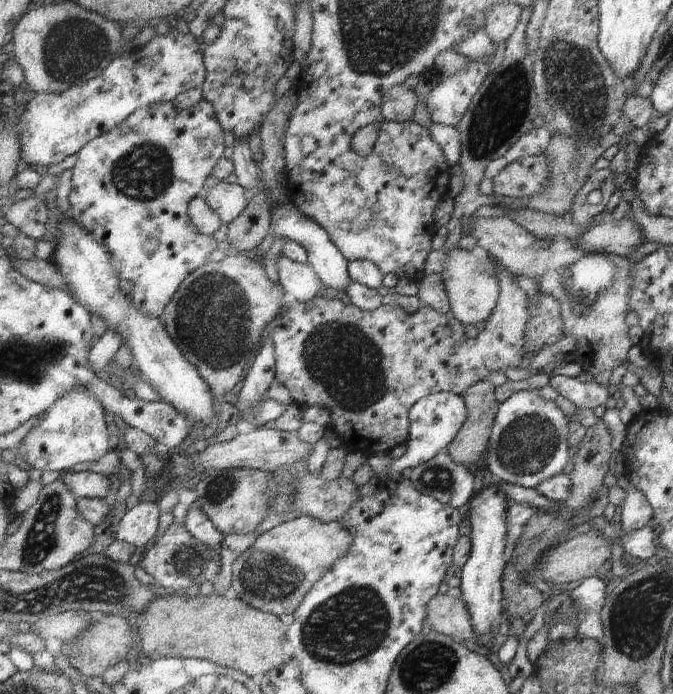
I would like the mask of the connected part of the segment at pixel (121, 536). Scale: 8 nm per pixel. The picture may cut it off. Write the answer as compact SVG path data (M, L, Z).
M143 502L127 511L120 520L116 530L116 538L133 547L149 544L159 532L159 518L162 511L156 502Z

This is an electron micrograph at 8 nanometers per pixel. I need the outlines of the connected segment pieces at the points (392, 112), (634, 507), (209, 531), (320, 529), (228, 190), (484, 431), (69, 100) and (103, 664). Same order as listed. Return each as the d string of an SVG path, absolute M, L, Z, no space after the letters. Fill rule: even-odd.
M393 86L389 92L384 94L382 112L387 121L405 123L413 121L413 115L417 110L419 98L414 90L407 86Z
M630 483L624 491L622 501L620 528L625 532L632 532L646 527L647 522L652 518L652 511L643 494L634 488Z
M197 502L189 506L184 526L194 538L199 539L207 547L211 547L217 555L221 553L226 535L213 525L213 522L201 511Z
M302 516L284 522L258 536L258 540L246 552L243 552L234 563L232 588L245 603L261 611L283 616L293 614L303 602L305 594L332 569L333 564L342 558L352 546L352 534L339 521L320 522L319 519Z
M219 181L211 189L206 188L203 197L221 216L221 221L228 226L245 212L250 201L250 191L238 182L229 184L226 181Z
M489 380L471 386L465 399L468 420L446 452L456 464L474 470L476 462L485 458L500 404L496 388Z
M176 29L172 33L168 33L165 35L155 35L146 45L133 48L129 52L126 52L122 56L116 57L113 60L113 63L103 72L102 76L97 76L97 78L93 78L93 80L89 80L87 84L83 84L83 86L73 86L65 92L61 92L61 94L46 94L43 92L37 92L34 94L31 100L27 103L25 108L25 112L22 117L17 118L17 124L15 125L15 130L19 133L20 144L22 145L22 157L23 164L25 166L51 166L53 164L57 164L59 162L63 162L65 158L69 158L72 154L78 154L85 146L89 145L89 142L101 137L105 132L109 132L109 130L113 130L115 126L120 126L125 122L125 120L129 119L129 116L139 110L139 108L144 108L145 106L154 106L159 104L159 102L172 102L175 101L177 96L184 94L192 89L201 88L203 86L203 82L205 82L205 76L207 76L207 68L205 66L205 56L203 54L203 50L199 50L200 40L195 38L193 34L185 35L179 33Z
M98 615L98 621L89 626L87 632L77 636L67 642L63 639L60 648L61 656L65 656L71 666L85 678L100 678L103 672L107 672L111 666L115 666L122 660L127 660L127 652L131 650L133 644L136 648L140 646L140 636L138 630L130 626L129 620L115 615Z

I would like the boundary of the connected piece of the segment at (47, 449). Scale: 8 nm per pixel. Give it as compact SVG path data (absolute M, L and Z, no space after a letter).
M73 388L64 398L52 407L49 414L37 427L31 429L16 447L20 460L42 472L50 471L52 475L71 471L73 466L87 462L97 462L111 451L109 428L105 422L104 407L87 388Z

